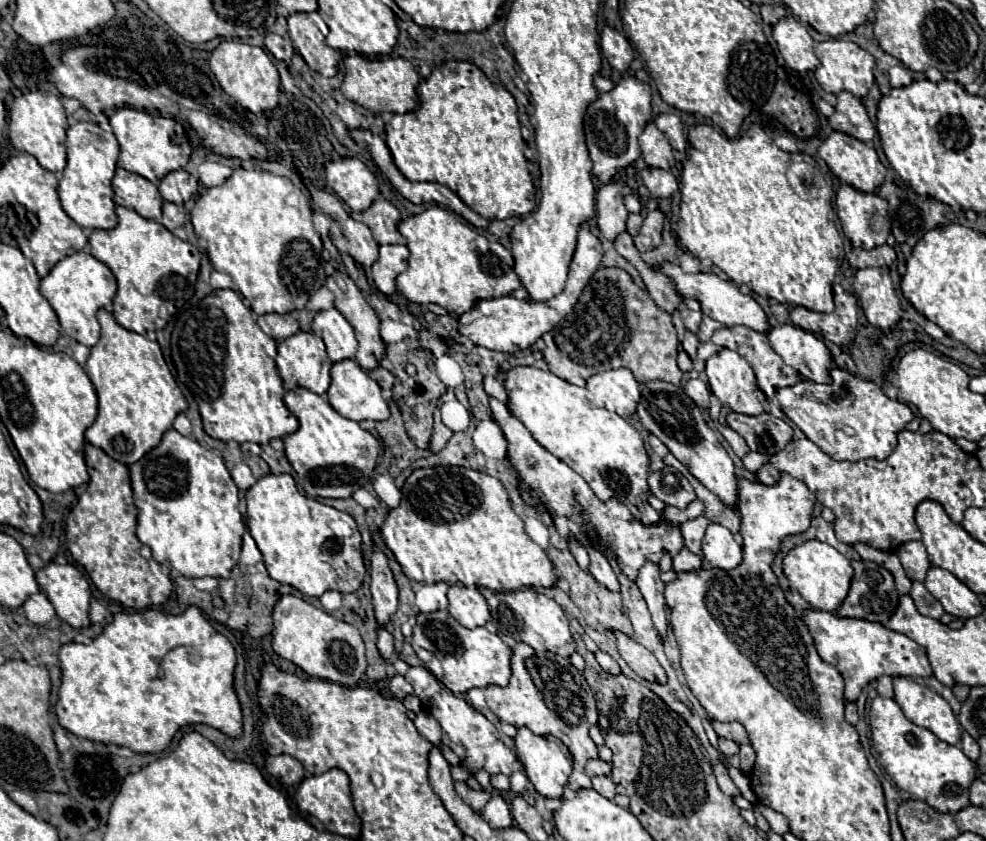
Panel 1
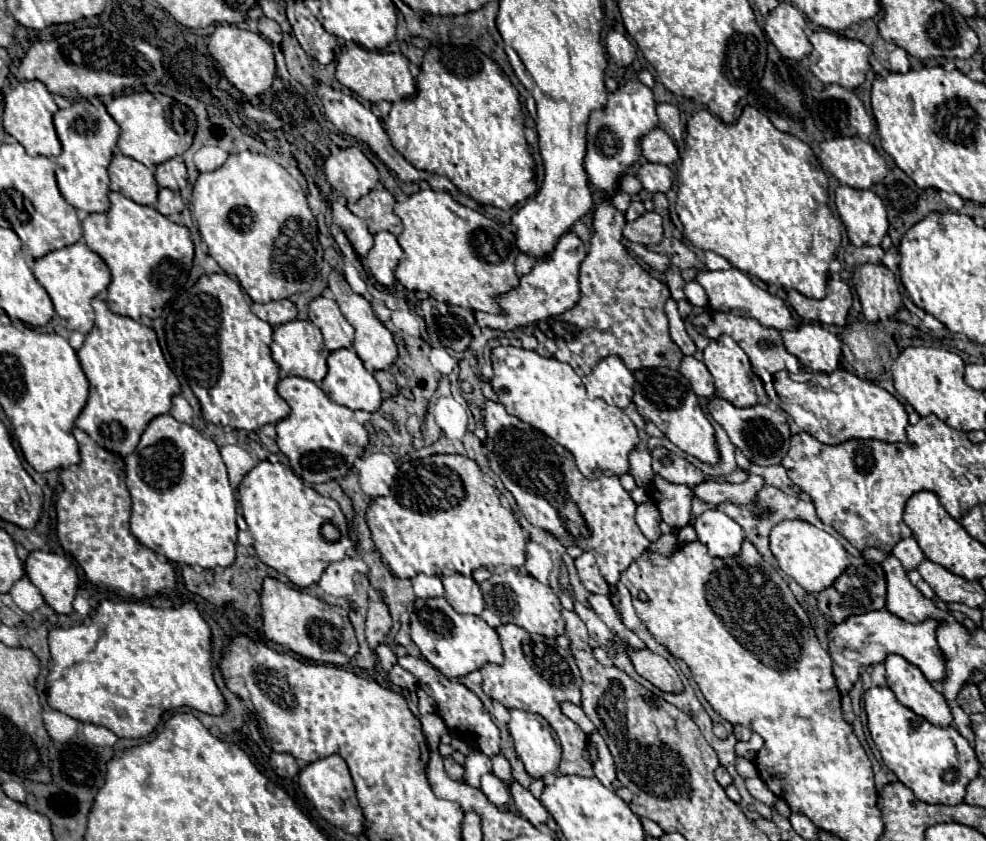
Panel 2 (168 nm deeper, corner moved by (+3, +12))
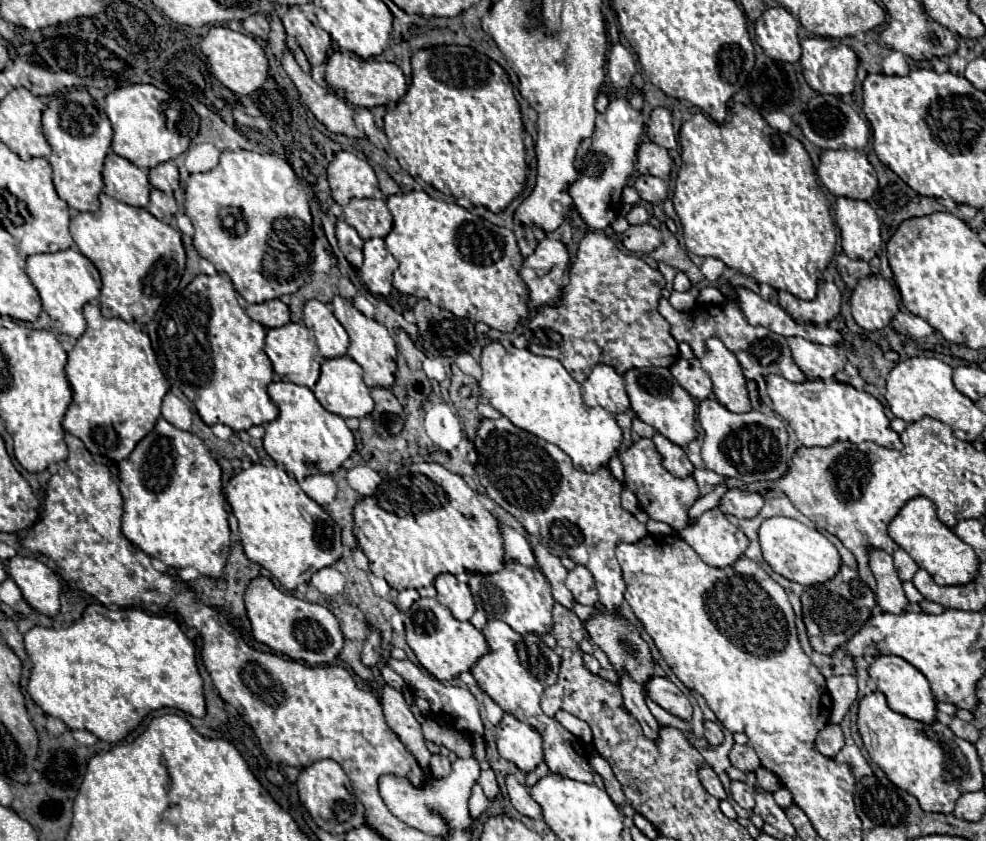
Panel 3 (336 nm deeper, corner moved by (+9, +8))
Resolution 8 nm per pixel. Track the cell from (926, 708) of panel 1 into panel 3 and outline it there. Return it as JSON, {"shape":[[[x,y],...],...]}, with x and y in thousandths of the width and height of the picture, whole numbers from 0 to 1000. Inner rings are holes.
{"shape":[[[892,778],[880,792],[880,801],[886,809],[886,813],[890,816],[890,820],[899,828],[901,839],[907,847],[917,849],[917,851],[927,854],[927,856],[933,856],[933,859],[941,859],[941,861],[949,856],[949,835],[947,835],[947,828],[945,828],[945,820],[943,820],[939,804],[933,797],[929,797],[925,790],[921,790],[917,782]]]}

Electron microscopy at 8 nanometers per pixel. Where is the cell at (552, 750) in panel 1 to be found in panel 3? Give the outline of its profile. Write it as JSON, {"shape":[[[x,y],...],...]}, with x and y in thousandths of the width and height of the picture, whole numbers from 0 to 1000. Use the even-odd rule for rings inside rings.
{"shape":[[[511,849],[503,863],[503,887],[509,901],[521,906],[531,918],[540,918],[552,904],[548,873],[519,849]]]}

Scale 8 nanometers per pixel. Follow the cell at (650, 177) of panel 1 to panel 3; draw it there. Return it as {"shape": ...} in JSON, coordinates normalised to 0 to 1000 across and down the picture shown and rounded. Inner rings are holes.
{"shape":[[[649,209],[643,219],[649,235],[659,243],[669,243],[677,235],[677,219],[673,214],[667,214],[663,209]]]}

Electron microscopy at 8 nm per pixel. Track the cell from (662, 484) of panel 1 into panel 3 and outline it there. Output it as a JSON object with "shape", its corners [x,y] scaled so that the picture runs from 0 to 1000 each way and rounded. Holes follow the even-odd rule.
{"shape":[[[667,514],[663,516],[661,523],[663,523],[667,537],[673,542],[671,552],[673,552],[673,556],[675,556],[677,561],[682,561],[684,566],[698,566],[700,561],[704,561],[704,554],[702,554],[702,549],[698,547],[694,533],[690,533],[690,530],[684,528],[684,526],[680,526],[675,518],[671,518],[671,516],[667,516]]]}

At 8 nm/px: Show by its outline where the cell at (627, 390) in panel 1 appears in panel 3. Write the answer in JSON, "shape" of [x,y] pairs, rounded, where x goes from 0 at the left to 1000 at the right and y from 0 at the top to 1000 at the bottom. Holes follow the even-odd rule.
{"shape":[[[602,435],[600,445],[594,449],[590,461],[594,483],[611,483],[621,492],[635,490],[639,485],[639,476],[633,464],[633,449],[623,442],[621,435]]]}

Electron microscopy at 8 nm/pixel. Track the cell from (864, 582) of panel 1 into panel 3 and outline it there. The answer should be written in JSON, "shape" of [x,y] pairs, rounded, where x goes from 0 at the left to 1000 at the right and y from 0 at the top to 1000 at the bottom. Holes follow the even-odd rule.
{"shape":[[[854,673],[852,680],[844,690],[817,699],[811,713],[813,713],[813,730],[815,730],[815,742],[817,742],[822,768],[826,775],[832,775],[838,780],[844,780],[848,771],[854,771],[876,744],[876,740],[884,732],[884,723],[888,718],[886,704],[880,699],[878,692],[872,690],[870,680],[860,673]],[[824,740],[832,747],[834,761],[824,761],[824,744],[826,744]]]}

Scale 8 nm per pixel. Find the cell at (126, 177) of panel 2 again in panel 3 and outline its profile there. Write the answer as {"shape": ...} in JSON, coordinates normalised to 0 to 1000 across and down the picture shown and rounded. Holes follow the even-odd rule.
{"shape":[[[112,178],[105,193],[103,209],[105,209],[105,231],[138,247],[146,247],[150,243],[152,231],[150,205],[142,202],[132,190]]]}

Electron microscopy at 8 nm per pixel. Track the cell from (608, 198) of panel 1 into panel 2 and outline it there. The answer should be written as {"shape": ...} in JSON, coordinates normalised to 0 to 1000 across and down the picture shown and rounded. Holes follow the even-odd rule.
{"shape":[[[611,235],[611,240],[602,250],[602,278],[598,285],[598,300],[588,316],[590,354],[586,357],[582,366],[566,376],[558,376],[552,383],[546,383],[542,388],[542,400],[546,404],[544,419],[552,426],[564,426],[568,430],[578,433],[586,447],[596,447],[596,442],[600,440],[600,433],[621,421],[629,423],[629,428],[635,433],[637,440],[665,438],[665,435],[690,440],[690,430],[694,426],[694,421],[682,407],[677,397],[677,378],[673,371],[673,361],[680,354],[677,340],[661,331],[631,293],[629,283],[631,283],[633,266],[635,266],[633,254],[621,243],[621,238]]]}

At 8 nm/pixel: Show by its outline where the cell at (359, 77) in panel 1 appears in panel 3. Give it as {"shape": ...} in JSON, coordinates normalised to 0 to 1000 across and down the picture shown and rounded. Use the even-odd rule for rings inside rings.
{"shape":[[[339,62],[331,74],[331,100],[339,107],[343,117],[367,128],[379,126],[396,126],[402,124],[412,112],[412,95],[408,83],[398,74],[383,74],[383,71],[367,71],[361,64]]]}

